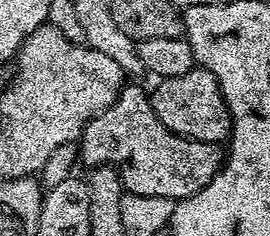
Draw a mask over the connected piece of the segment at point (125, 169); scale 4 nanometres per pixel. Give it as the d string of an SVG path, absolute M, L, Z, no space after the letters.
M132 83L122 88L111 107L86 123L79 138L80 145L81 157L89 167L111 167L117 172L125 193L166 197L174 203L203 191L223 164L220 144L180 137L163 127L146 90L144 93Z

